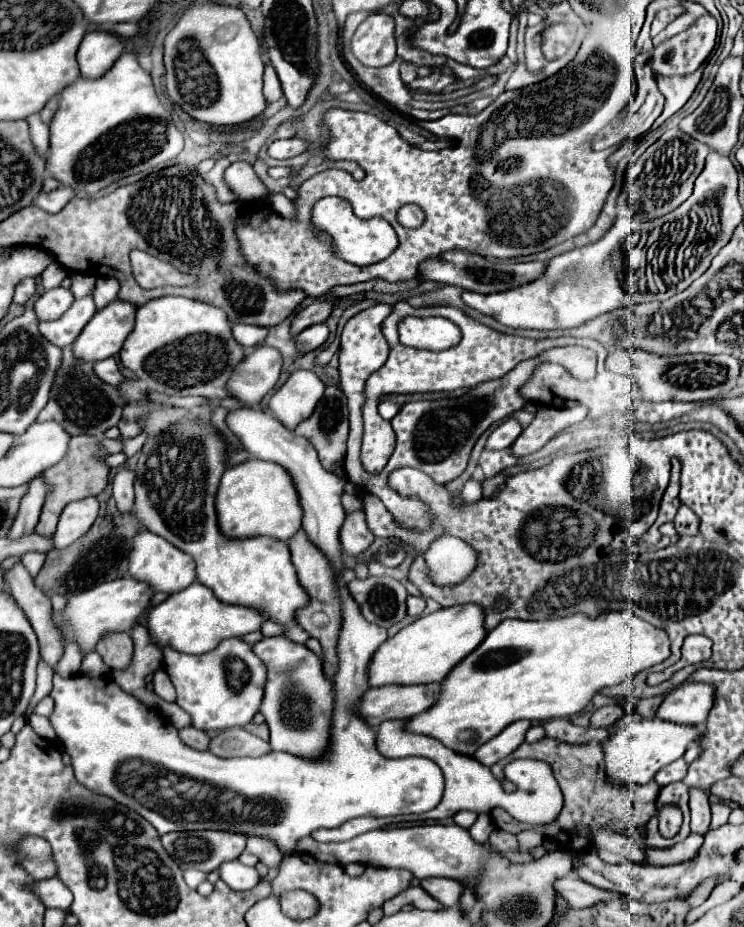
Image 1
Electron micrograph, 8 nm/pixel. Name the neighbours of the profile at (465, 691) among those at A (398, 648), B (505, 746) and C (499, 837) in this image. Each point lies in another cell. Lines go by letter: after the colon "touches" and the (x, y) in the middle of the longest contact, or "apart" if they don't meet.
A: touches (462, 659)
B: touches (500, 731)
C: apart

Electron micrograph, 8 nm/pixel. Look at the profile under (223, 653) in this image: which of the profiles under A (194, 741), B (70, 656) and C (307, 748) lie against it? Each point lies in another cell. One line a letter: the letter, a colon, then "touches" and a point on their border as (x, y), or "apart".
A: touches (198, 728)
B: apart
C: touches (266, 674)

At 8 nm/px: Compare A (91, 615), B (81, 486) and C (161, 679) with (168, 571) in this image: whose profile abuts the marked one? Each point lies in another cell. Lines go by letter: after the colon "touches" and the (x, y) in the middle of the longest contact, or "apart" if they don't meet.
A: touches (143, 582)
B: apart
C: apart

